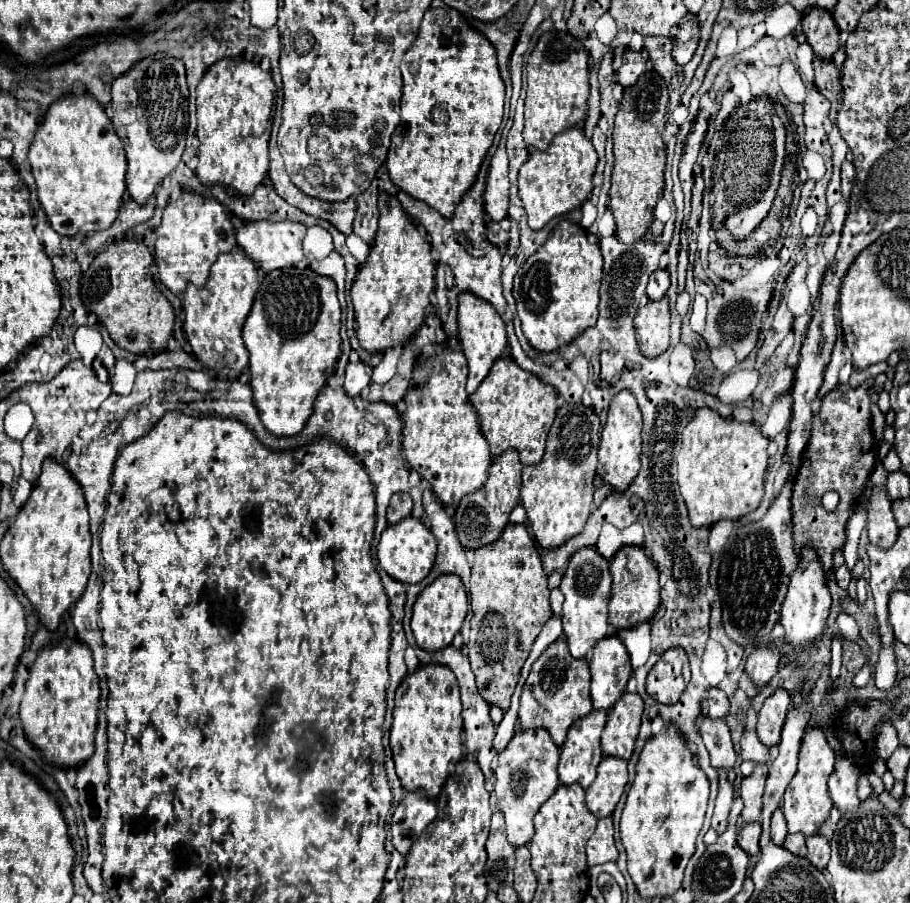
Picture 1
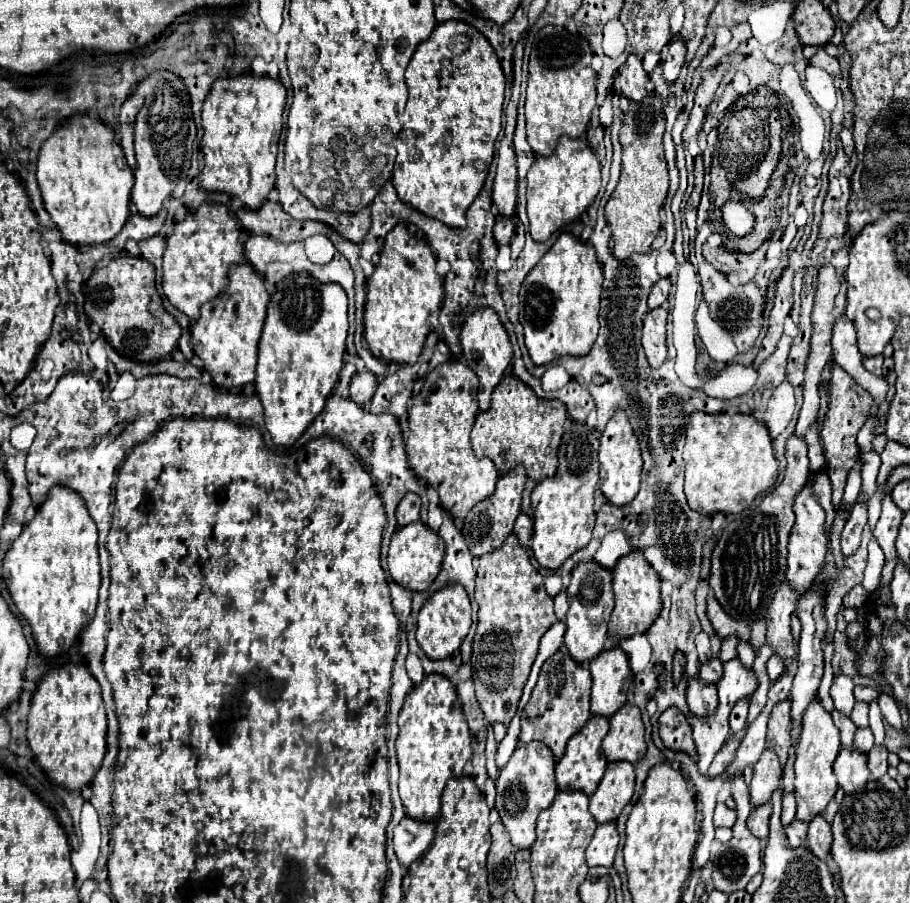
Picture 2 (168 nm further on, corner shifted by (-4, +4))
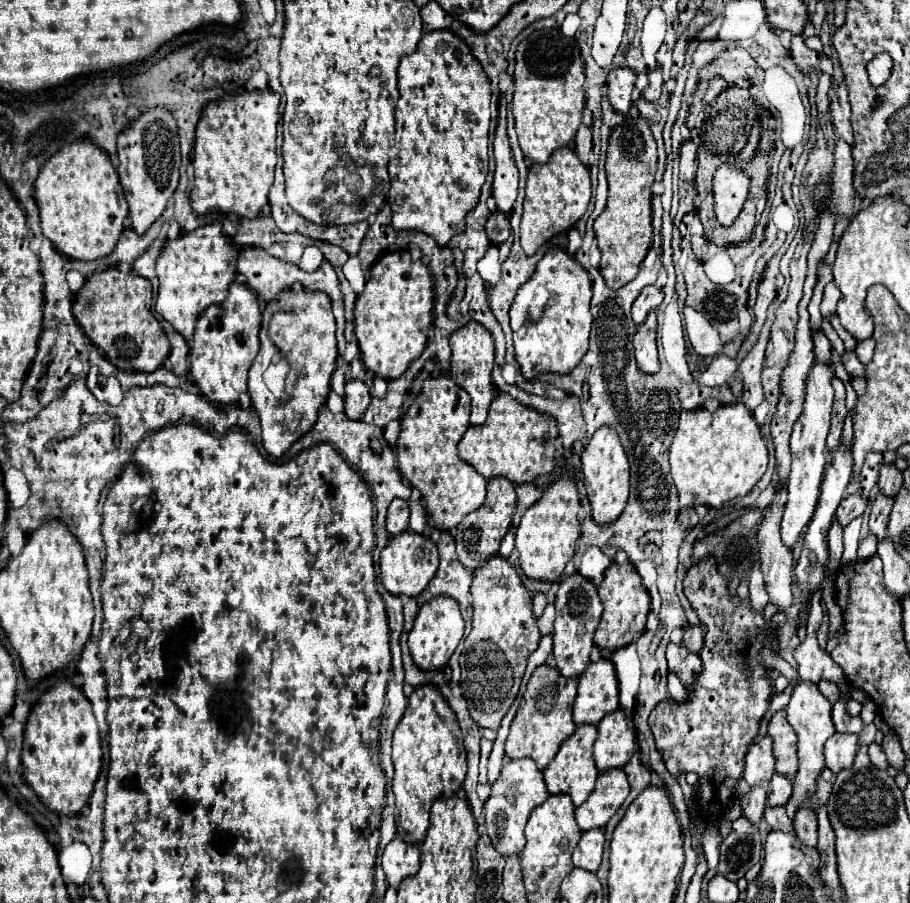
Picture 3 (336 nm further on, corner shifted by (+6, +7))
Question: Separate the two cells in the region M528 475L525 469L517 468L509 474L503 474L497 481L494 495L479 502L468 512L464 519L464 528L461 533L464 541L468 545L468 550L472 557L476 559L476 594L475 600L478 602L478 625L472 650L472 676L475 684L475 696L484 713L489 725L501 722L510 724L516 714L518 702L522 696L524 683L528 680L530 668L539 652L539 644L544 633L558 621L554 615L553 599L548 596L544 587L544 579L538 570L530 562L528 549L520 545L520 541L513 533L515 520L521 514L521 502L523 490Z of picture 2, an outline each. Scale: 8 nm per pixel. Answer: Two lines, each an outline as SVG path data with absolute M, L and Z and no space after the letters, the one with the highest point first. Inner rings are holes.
M517 468L509 474L501 475L497 481L494 495L479 502L468 512L463 521L464 528L461 533L468 545L468 550L476 560L501 548L506 538L513 534L515 520L521 514L523 490L527 479L528 475L525 474L523 468Z
M514 535L506 538L504 544L491 554L476 560L476 594L478 602L478 625L472 650L472 676L475 684L475 696L489 725L501 722L510 724L516 714L518 702L522 696L524 683L528 680L530 668L539 652L539 644L544 633L558 621L554 615L553 599L548 596L544 587L544 579L530 562L528 549L520 545Z

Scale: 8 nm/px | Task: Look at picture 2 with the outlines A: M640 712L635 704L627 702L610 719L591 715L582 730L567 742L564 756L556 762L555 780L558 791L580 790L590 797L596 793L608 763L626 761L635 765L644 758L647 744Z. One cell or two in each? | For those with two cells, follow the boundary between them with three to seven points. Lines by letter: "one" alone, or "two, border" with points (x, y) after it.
A: two, border (609, 719), (608, 730), (600, 742), (603, 755), (609, 762)

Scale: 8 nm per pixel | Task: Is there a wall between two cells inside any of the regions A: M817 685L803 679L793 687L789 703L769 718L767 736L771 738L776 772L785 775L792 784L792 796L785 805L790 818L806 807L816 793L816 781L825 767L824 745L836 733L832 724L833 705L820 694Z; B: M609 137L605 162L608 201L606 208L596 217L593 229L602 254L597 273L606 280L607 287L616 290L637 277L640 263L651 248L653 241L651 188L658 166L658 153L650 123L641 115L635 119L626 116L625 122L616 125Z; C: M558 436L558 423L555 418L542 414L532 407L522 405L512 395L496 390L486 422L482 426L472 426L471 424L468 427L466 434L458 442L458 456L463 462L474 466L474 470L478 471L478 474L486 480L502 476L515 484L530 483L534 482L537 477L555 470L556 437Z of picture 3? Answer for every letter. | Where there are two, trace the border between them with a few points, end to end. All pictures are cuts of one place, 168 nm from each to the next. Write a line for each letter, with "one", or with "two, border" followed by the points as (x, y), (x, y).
A: two, border (785, 709), (787, 721), (796, 735), (797, 768), (791, 780)
B: one
C: one

